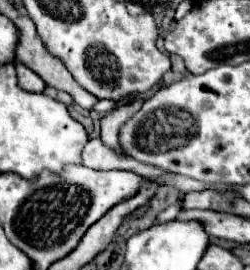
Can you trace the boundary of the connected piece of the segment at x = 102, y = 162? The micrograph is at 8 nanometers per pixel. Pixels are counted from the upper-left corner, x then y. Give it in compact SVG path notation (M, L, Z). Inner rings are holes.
M91 138L85 148L83 148L83 166L93 168L93 170L133 170L139 172L141 176L161 176L161 174L169 174L161 168L149 166L149 164L141 164L133 158L121 156L119 152L111 152L109 146L103 146L101 138Z

